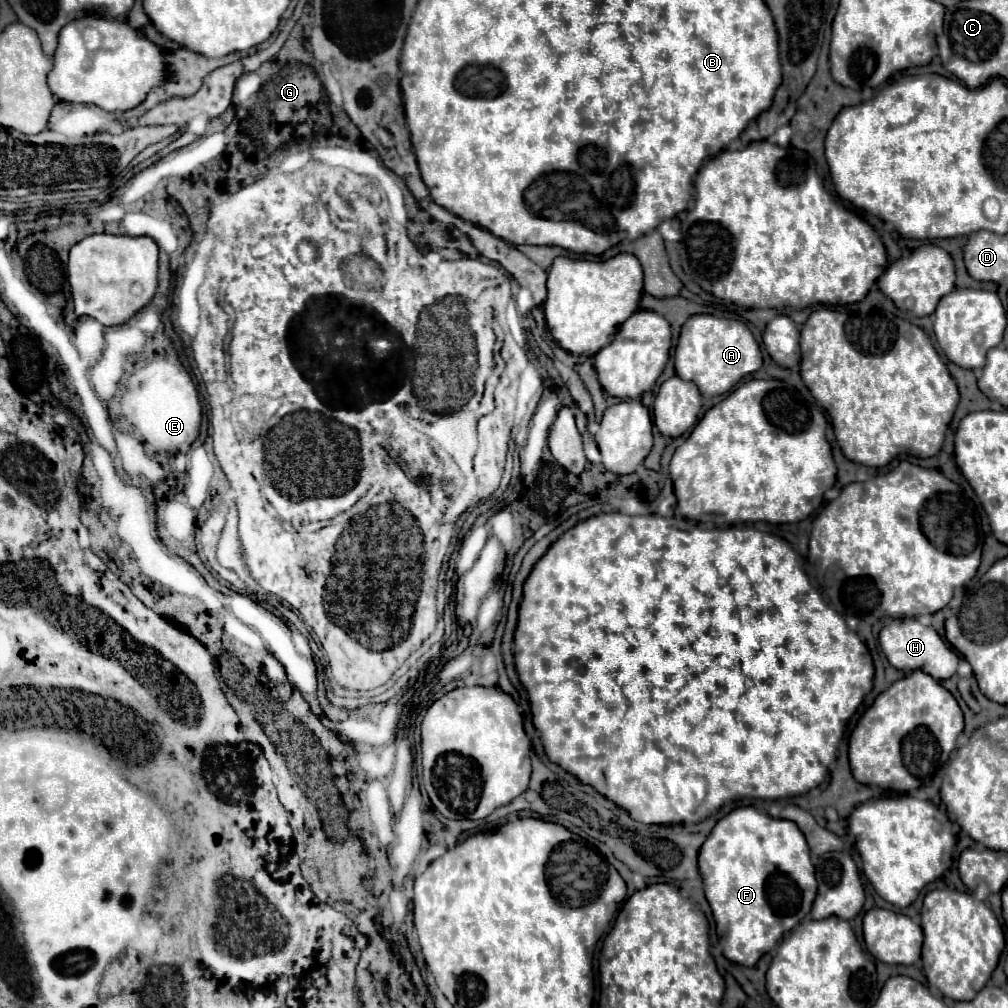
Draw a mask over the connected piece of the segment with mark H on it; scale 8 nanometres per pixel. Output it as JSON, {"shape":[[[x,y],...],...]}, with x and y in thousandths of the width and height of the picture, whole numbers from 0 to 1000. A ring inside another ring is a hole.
{"shape":[[[887,614],[883,620],[879,620],[873,626],[871,636],[873,636],[873,642],[875,642],[877,650],[881,652],[883,660],[893,666],[915,664],[929,676],[942,674],[948,668],[950,650],[933,634],[933,630],[925,622],[913,620],[911,614]]]}

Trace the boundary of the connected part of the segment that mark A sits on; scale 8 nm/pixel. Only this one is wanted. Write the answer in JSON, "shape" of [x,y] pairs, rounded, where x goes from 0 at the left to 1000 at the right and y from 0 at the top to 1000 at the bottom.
{"shape":[[[687,313],[675,328],[669,350],[671,372],[688,378],[696,392],[718,392],[736,374],[756,364],[756,352],[744,326],[730,316],[714,316],[708,313]]]}

